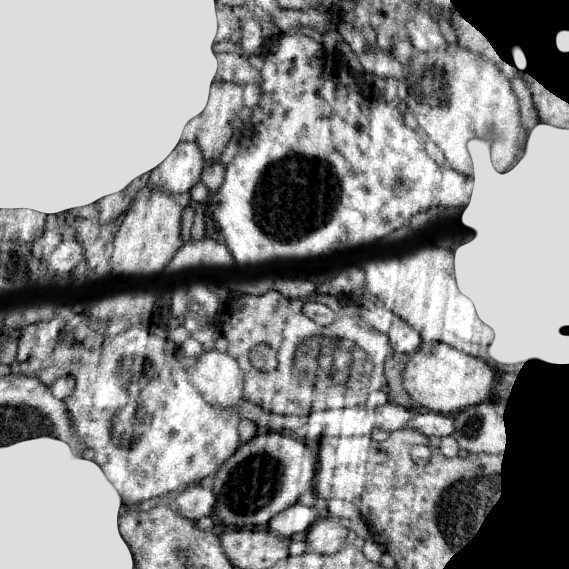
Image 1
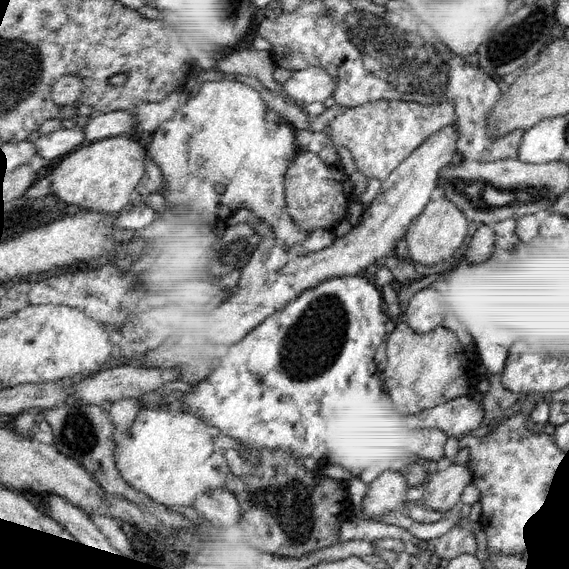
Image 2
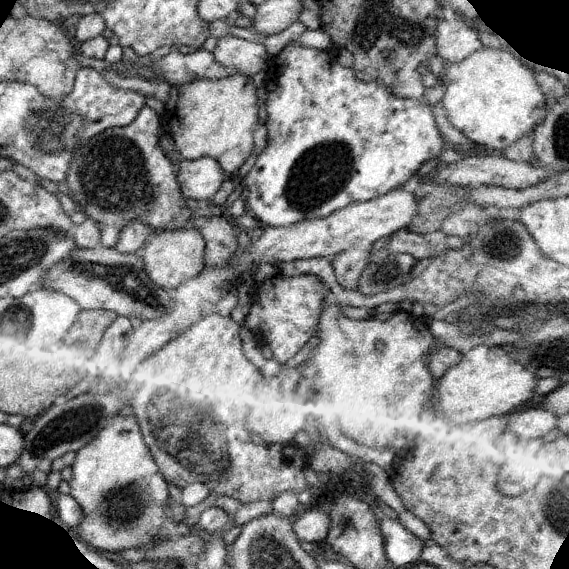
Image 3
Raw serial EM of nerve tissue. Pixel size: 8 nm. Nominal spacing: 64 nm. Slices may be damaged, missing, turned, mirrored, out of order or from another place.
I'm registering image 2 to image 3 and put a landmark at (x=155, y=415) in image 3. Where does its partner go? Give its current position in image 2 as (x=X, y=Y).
(x=435, y=67)

